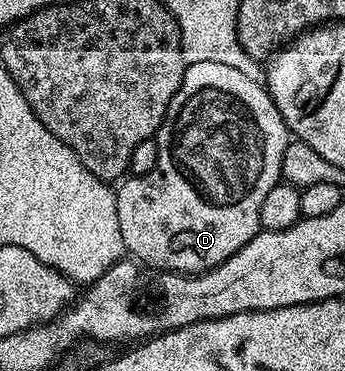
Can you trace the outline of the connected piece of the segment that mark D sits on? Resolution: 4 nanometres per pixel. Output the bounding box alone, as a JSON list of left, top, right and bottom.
[116,62,292,274]

